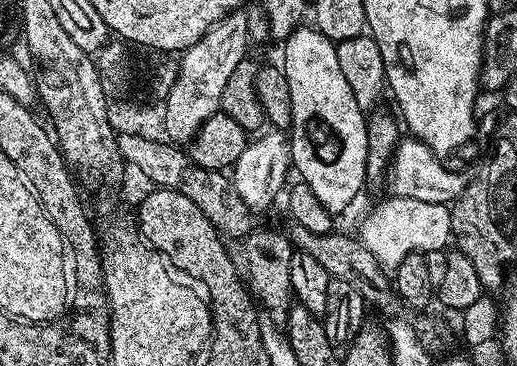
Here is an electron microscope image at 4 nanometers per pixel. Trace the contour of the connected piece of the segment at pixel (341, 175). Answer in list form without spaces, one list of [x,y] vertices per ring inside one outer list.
[[[300,27],[294,29],[282,42],[283,61],[281,68],[289,83],[289,99],[292,105],[292,123],[289,130],[291,142],[291,163],[294,172],[321,199],[321,203],[333,215],[339,215],[342,209],[351,205],[351,200],[362,191],[367,181],[367,117],[361,107],[357,107],[357,99],[353,99],[353,91],[341,71],[341,63],[337,63],[336,42],[331,41],[316,27]]]

